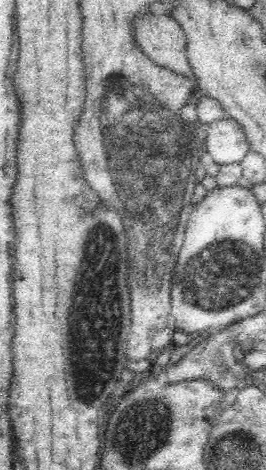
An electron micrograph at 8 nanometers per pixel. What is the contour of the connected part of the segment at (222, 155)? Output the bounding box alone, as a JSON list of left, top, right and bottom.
[205,118,250,165]

